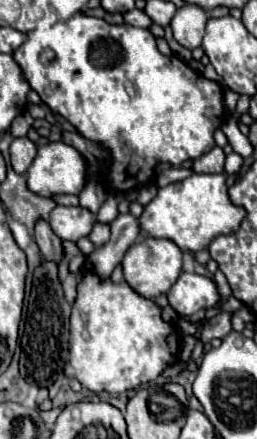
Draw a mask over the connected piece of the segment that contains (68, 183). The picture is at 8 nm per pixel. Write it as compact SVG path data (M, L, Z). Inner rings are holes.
M62 141L46 143L38 147L36 159L26 171L26 179L36 195L78 195L84 189L84 169L84 159L74 147Z

